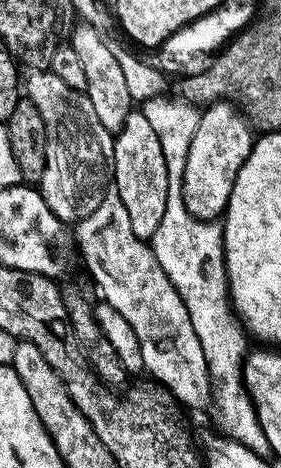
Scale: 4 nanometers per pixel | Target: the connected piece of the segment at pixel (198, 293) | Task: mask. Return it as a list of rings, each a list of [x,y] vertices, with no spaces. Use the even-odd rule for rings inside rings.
[[[170,94],[152,97],[141,105],[140,110],[144,118],[148,118],[156,138],[160,138],[160,150],[164,150],[164,166],[168,166],[168,198],[164,202],[164,218],[160,218],[160,226],[156,226],[156,234],[150,237],[148,243],[156,254],[156,262],[164,266],[164,274],[168,274],[180,298],[184,298],[184,306],[188,306],[188,318],[192,318],[192,330],[196,330],[196,338],[200,338],[204,346],[210,346],[210,343],[218,344],[218,368],[216,364],[210,369],[212,404],[213,407],[218,407],[221,431],[232,440],[246,442],[249,441],[250,432],[259,431],[258,414],[254,410],[250,395],[246,392],[246,383],[242,380],[242,365],[245,364],[248,355],[248,347],[246,348],[248,336],[244,331],[243,321],[239,320],[234,305],[230,303],[230,287],[226,281],[226,257],[222,254],[222,226],[218,220],[201,220],[188,214],[188,206],[184,206],[182,193],[184,162],[188,162],[188,146],[192,146],[192,134],[196,133],[202,112],[188,100],[181,98],[173,100]]]

